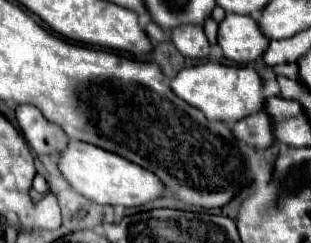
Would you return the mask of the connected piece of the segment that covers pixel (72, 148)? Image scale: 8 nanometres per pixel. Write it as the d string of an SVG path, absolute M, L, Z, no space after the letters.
M69 141L67 151L61 153L59 171L69 181L69 185L79 191L83 197L101 203L101 205L121 205L121 207L139 207L151 203L153 199L165 193L159 177L135 163L127 163L127 159L119 155L111 155L101 147L91 147L89 143Z

